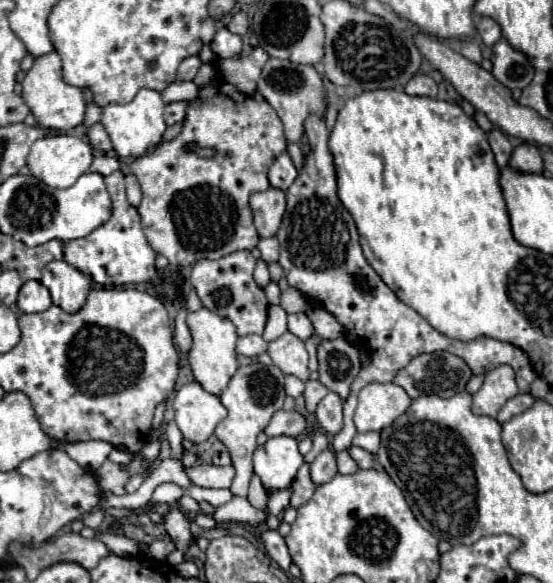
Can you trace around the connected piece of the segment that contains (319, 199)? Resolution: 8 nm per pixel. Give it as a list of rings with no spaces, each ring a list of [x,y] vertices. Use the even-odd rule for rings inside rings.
[[[310,115],[306,119],[306,135],[310,139],[310,153],[304,157],[298,179],[286,191],[286,213],[276,233],[280,243],[278,263],[284,269],[290,287],[298,289],[304,297],[332,313],[344,327],[346,339],[372,359],[370,367],[360,371],[352,383],[352,393],[344,403],[344,427],[340,433],[336,433],[332,449],[342,451],[352,445],[356,435],[352,415],[356,409],[358,391],[368,383],[390,383],[396,371],[408,365],[408,361],[412,361],[416,355],[448,351],[466,361],[474,375],[488,373],[498,365],[510,365],[514,371],[528,365],[528,355],[510,343],[502,343],[490,337],[464,343],[442,335],[422,315],[418,315],[412,307],[396,297],[396,293],[380,279],[380,275],[362,255],[356,223],[338,199],[336,165],[334,155],[328,149],[330,131],[320,117]]]

